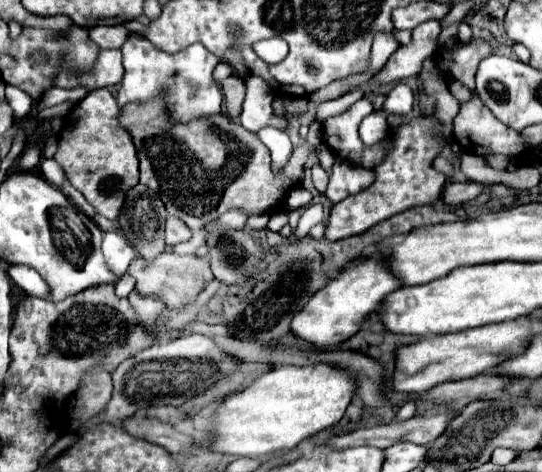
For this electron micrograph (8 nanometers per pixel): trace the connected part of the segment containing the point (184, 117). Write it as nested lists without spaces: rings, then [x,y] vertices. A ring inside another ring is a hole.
[[[128,34],[126,42],[122,44],[124,54],[124,78],[122,88],[118,90],[118,104],[124,106],[128,102],[146,104],[148,100],[154,100],[158,96],[166,96],[164,104],[166,110],[176,124],[188,124],[192,120],[220,114],[222,104],[222,92],[220,86],[214,82],[212,72],[216,64],[220,62],[218,56],[212,56],[202,44],[190,44],[188,48],[168,54],[158,50],[152,42],[148,42],[140,34]]]

